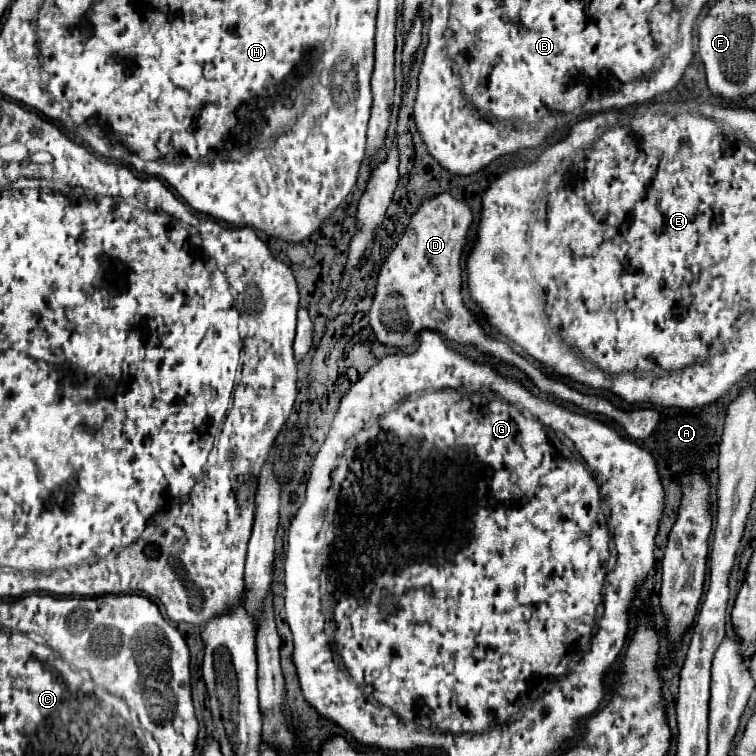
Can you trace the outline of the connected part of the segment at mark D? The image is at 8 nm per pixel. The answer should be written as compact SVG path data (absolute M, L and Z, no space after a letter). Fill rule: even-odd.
M438 193L436 197L422 201L422 205L412 215L410 225L406 227L404 235L400 237L398 245L390 251L390 255L386 257L378 273L376 293L374 293L370 313L368 313L368 323L378 343L386 347L410 347L418 341L420 331L432 329L440 333L442 337L446 337L448 341L454 341L460 345L472 345L476 347L476 351L494 357L498 363L520 369L540 391L556 399L572 403L584 409L586 413L606 415L608 419L622 425L622 429L628 433L632 441L648 439L660 419L656 407L638 406L632 411L622 411L602 397L582 395L576 389L570 389L560 379L546 377L540 367L516 355L504 341L484 335L476 317L462 303L460 257L462 257L464 239L470 229L470 223L472 223L470 207L464 205L462 201L456 201L450 193Z

